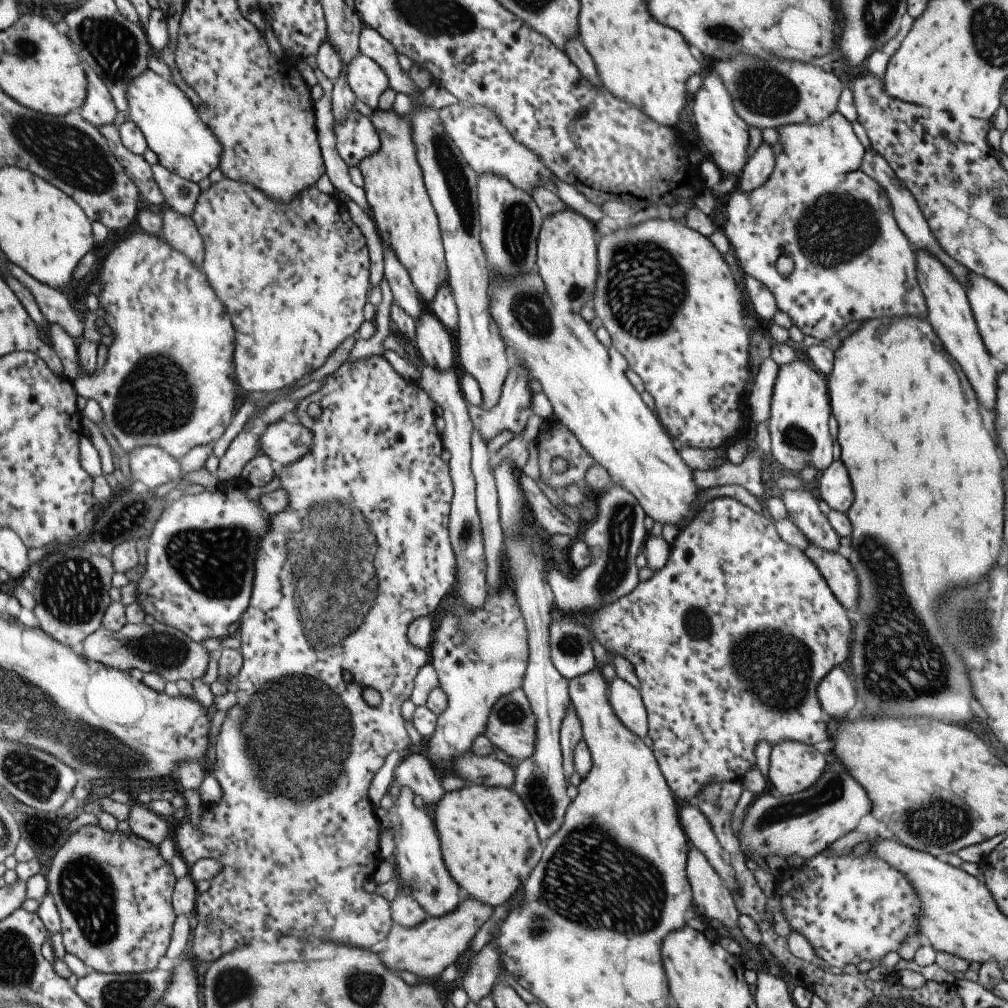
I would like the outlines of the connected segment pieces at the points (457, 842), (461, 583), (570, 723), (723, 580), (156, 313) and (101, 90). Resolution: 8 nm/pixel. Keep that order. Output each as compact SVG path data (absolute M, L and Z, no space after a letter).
M481 784L445 791L439 802L435 802L431 816L449 876L458 884L462 895L487 906L505 903L541 858L543 844L526 805L507 788Z
M426 364L422 366L420 372L421 375L417 383L427 392L427 396L441 407L445 426L440 432L440 440L443 449L450 452L447 466L449 466L449 478L451 478L453 486L453 498L450 502L447 532L456 560L457 596L455 599L457 604L465 604L469 610L477 610L485 602L487 589L485 584L485 550L483 550L483 536L481 536L481 524L479 524L479 514L477 514L475 502L475 478L471 474L470 466L471 432L474 428L467 412L467 402L453 368L449 368L445 372L437 372L435 368Z
M569 703L567 712L565 712L563 720L561 720L561 726L559 726L559 748L562 754L562 770L564 777L567 779L566 786L569 785L569 777L575 773L575 770L573 770L572 750L581 739L581 725L577 720L577 716L575 716L573 706Z
M719 496L706 502L695 514L695 518L678 532L670 546L665 566L656 570L649 579L638 582L627 596L599 606L597 610L573 610L569 612L569 616L575 624L587 626L587 630L595 636L595 640L603 646L607 654L625 658L633 667L638 680L637 688L646 710L647 736L653 744L650 749L669 790L683 805L690 804L697 792L703 790L703 786L707 786L709 782L739 782L742 775L754 766L754 748L757 742L767 742L772 747L778 742L789 740L813 746L828 739L827 718L823 718L821 714L816 690L821 678L833 666L845 660L849 634L853 630L852 623L813 562L801 550L789 546L779 538L773 521L767 515L763 518L761 514L753 512L733 498Z
M134 232L119 241L101 261L97 315L110 327L112 341L101 370L81 374L71 382L76 396L97 402L107 430L125 453L135 446L156 446L177 461L193 447L213 444L235 413L231 314L211 290L202 268L195 268L189 256L179 254L161 236Z
M84 61L81 64L83 64L83 72L87 79L87 92L81 105L80 116L96 129L105 124L112 124L118 110L113 104L111 95L107 92L103 82L99 80L99 76Z

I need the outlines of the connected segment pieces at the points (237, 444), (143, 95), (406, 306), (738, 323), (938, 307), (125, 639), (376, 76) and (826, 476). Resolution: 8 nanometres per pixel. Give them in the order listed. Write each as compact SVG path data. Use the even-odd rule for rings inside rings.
M240 431L230 441L223 456L218 458L216 478L219 483L233 482L240 479L243 466L259 452L259 437L249 431Z
M147 68L137 78L131 78L131 82L127 82L125 94L129 107L126 116L143 134L147 149L157 156L157 164L193 183L199 182L218 168L221 156L219 140L201 122L193 104L171 79L165 80Z
M382 244L383 275L382 278L389 285L392 302L395 302L407 316L411 316L413 322L421 318L421 308L424 306L416 294L416 290L409 275L405 272L403 264L397 262L393 252L387 244Z
M653 218L641 221L633 226L626 223L618 224L616 230L611 230L609 235L597 234L597 260L599 260L599 276L597 276L597 286L591 294L591 301L595 306L595 314L599 318L600 325L607 331L611 344L627 362L629 370L633 370L639 380L643 383L644 390L653 398L656 417L661 426L667 431L670 438L676 439L689 448L714 449L715 447L726 447L734 440L744 439L749 432L748 409L746 402L743 401L743 388L747 388L749 382L749 350L751 350L751 325L754 319L747 320L745 308L743 308L743 296L737 280L733 278L731 270L723 261L722 254L719 253L708 238L701 236L695 230L687 228L684 224L671 219L661 220ZM621 238L625 238L627 248L623 248Z
M913 249L913 252L915 252L915 280L925 299L929 326L935 330L935 336L939 338L943 348L951 354L951 358L965 372L965 378L969 380L977 402L985 406L985 410L995 414L997 370L989 364L988 352L973 320L965 289L953 278L947 266L943 266L943 262L935 258L935 254L929 254L927 250Z
M143 621L139 624L126 622L117 632L111 632L100 626L81 641L81 646L83 646L81 656L87 658L89 662L99 662L111 668L115 666L121 672L129 671L131 668L143 674L155 672L165 682L187 680L191 683L192 680L203 678L209 660L209 652L205 650L202 643L191 642L180 630L158 622L151 625Z
M361 53L351 58L351 62L347 62L343 78L355 98L369 106L372 111L377 106L379 96L388 86L387 75L379 65Z
M833 460L826 469L818 474L814 484L817 485L819 498L831 510L845 513L853 502L851 484L845 472L845 466L839 460Z

